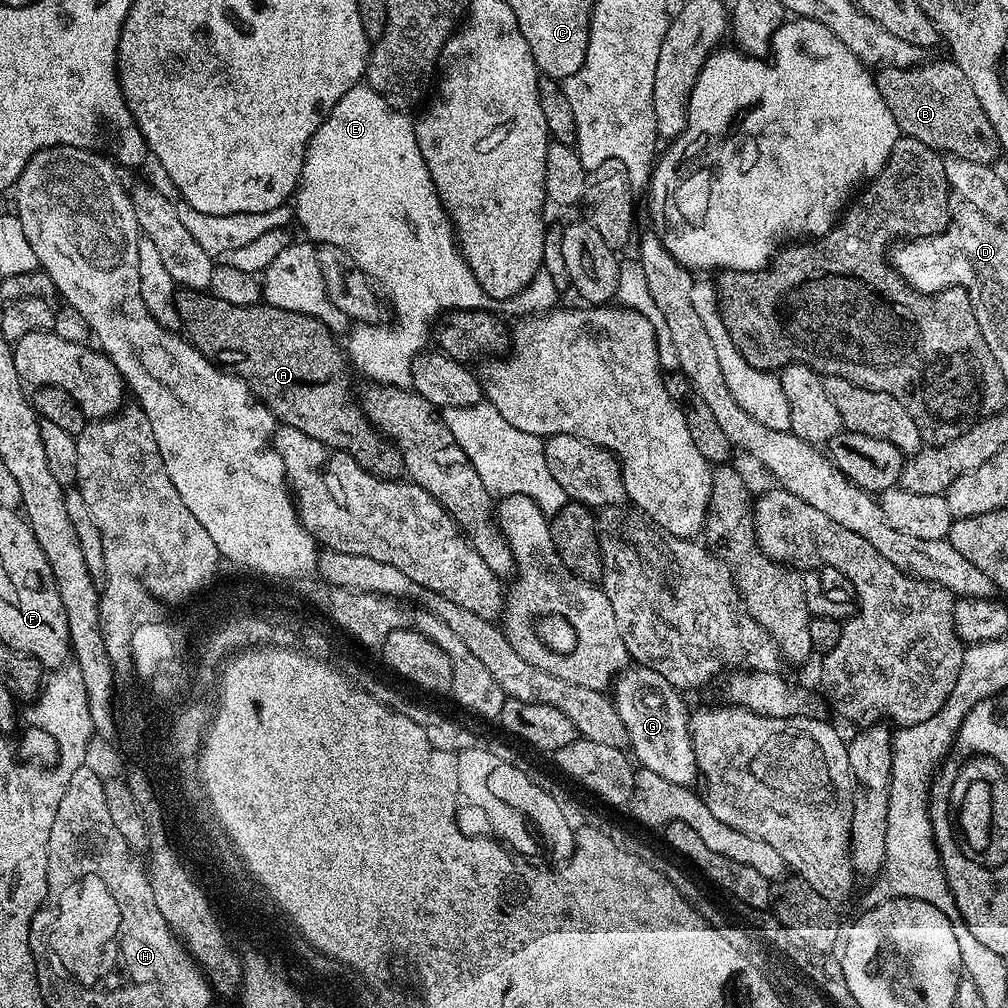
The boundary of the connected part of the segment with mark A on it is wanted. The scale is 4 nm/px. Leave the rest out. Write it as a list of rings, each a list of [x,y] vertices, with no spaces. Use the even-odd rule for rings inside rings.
[[[180,288],[179,291],[177,291],[176,309],[178,310],[178,318],[182,325],[183,335],[187,337],[191,344],[196,347],[202,355],[215,361],[217,365],[235,372],[237,376],[241,376],[241,378],[248,383],[248,387],[251,388],[253,397],[255,397],[259,403],[266,405],[283,427],[293,427],[295,430],[300,430],[302,433],[316,438],[318,442],[324,443],[328,448],[334,448],[337,452],[350,454],[350,458],[354,458],[358,462],[358,466],[362,466],[370,474],[374,474],[383,480],[399,480],[405,475],[404,456],[402,453],[396,449],[395,444],[393,444],[391,440],[381,436],[380,433],[373,428],[371,419],[366,415],[365,409],[363,407],[359,408],[359,406],[356,405],[355,398],[352,397],[352,376],[354,377],[354,372],[350,367],[350,361],[345,349],[342,347],[341,341],[339,344],[339,342],[336,341],[339,339],[337,339],[331,329],[319,321],[318,318],[308,317],[306,314],[294,313],[291,310],[278,309],[276,306],[265,302],[251,304],[250,306],[234,306],[230,302],[222,302],[222,298],[213,296],[211,291],[197,290],[194,288]]]

